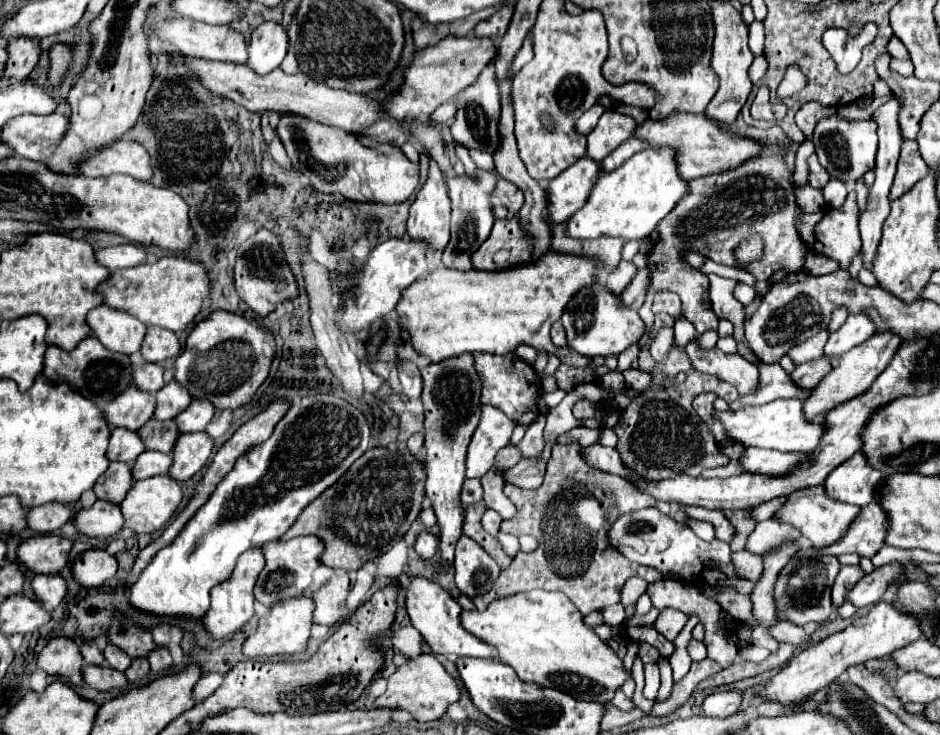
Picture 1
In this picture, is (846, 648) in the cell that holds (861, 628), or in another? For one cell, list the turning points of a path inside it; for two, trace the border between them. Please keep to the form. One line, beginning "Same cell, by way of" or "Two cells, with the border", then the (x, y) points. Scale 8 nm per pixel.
Same cell, by way of (854, 638)

